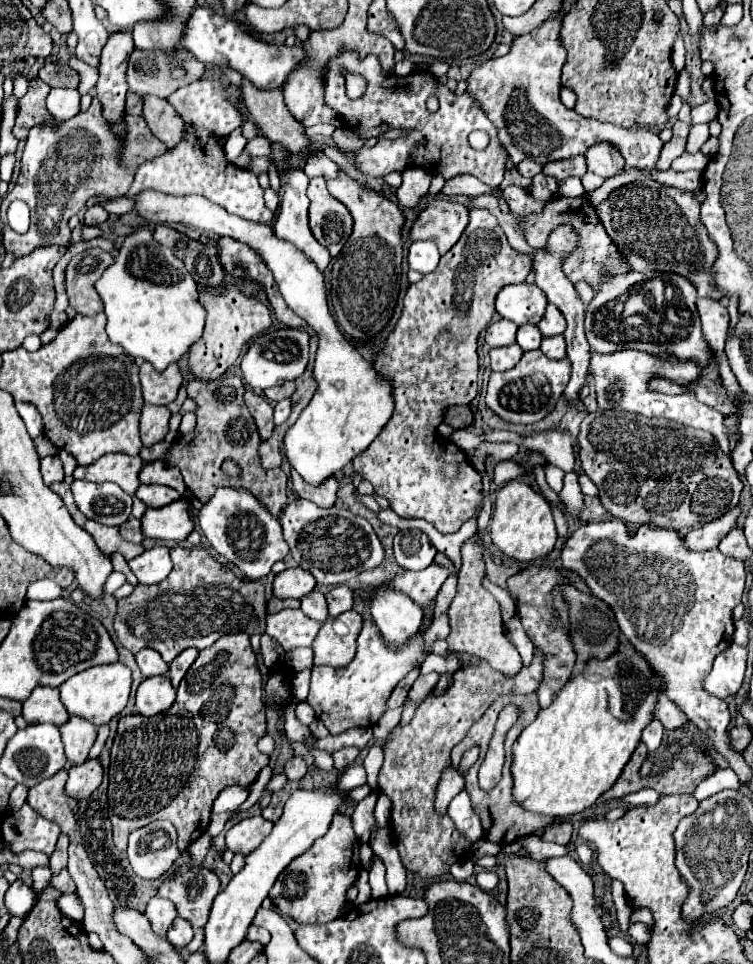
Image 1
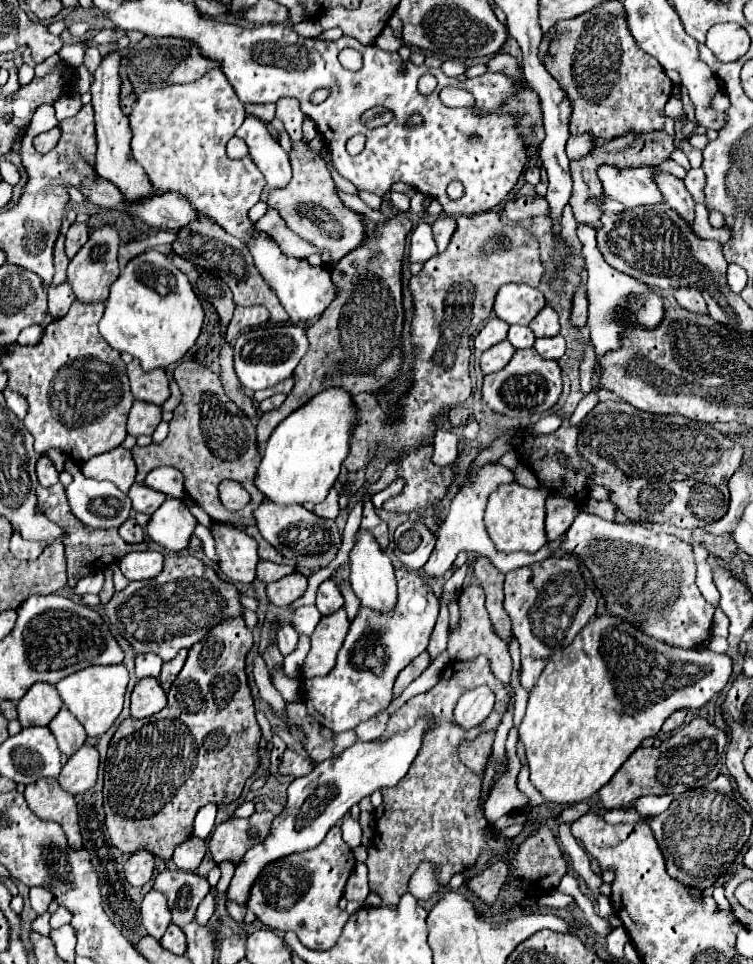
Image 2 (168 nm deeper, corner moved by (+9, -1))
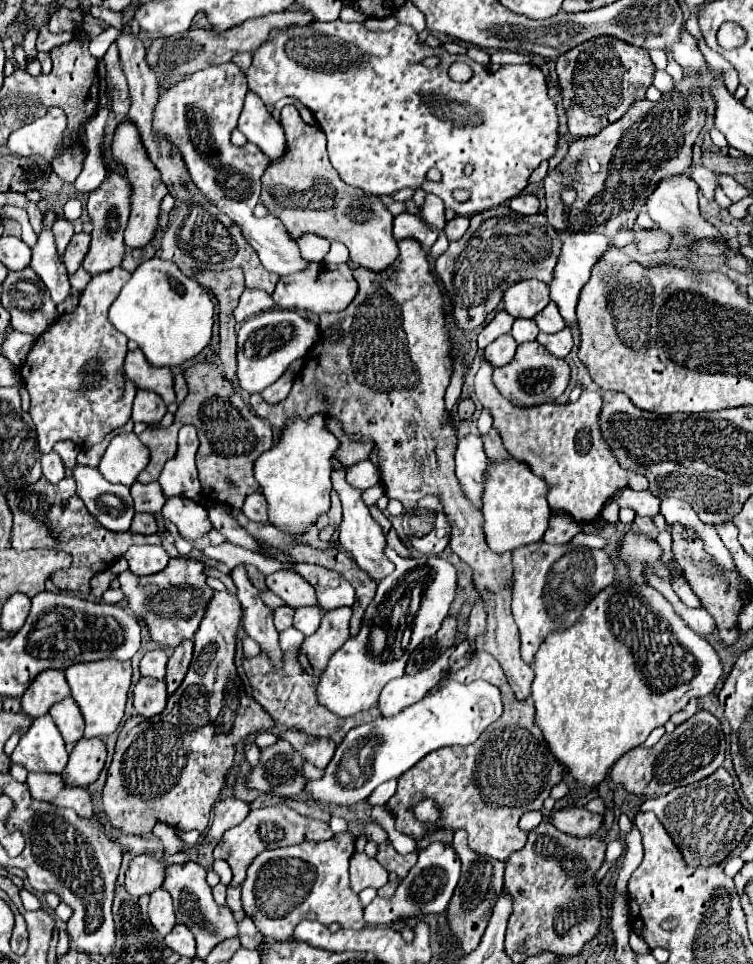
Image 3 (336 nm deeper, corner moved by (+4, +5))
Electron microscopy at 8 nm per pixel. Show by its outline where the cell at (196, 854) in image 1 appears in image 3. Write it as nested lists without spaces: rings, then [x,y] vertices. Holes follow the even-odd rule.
[[[222,796],[222,800],[218,798],[218,802],[214,804],[212,826],[210,826],[208,834],[204,836],[204,840],[220,840],[224,830],[228,830],[234,824],[238,824],[240,820],[244,820],[249,812],[249,804],[236,800],[234,796]]]

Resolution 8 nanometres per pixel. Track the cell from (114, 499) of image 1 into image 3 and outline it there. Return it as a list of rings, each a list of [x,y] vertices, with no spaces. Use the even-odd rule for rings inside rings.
[[[76,466],[74,480],[78,484],[78,496],[86,504],[88,512],[106,530],[126,532],[130,528],[134,516],[130,488],[108,482],[98,468],[90,466]]]

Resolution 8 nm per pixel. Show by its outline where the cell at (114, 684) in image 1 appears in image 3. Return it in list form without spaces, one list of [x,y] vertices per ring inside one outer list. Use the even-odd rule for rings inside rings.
[[[114,658],[98,660],[98,662],[84,662],[66,668],[66,680],[72,688],[72,698],[80,706],[80,712],[86,720],[84,738],[106,738],[112,734],[124,716],[124,706],[128,698],[128,688],[132,682],[132,666],[130,662],[120,662]]]

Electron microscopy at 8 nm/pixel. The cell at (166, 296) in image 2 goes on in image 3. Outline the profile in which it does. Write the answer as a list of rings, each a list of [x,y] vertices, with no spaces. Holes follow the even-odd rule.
[[[160,258],[146,260],[136,268],[132,278],[124,284],[120,296],[110,306],[108,316],[118,332],[126,334],[130,340],[138,344],[138,348],[144,352],[146,360],[152,366],[180,366],[186,360],[200,354],[212,340],[214,304],[210,300],[210,294],[194,278],[186,278],[172,262]]]

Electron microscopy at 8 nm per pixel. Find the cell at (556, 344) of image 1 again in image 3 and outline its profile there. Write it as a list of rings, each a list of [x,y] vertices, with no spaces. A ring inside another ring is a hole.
[[[564,328],[556,334],[544,334],[540,332],[536,338],[550,354],[554,354],[556,358],[566,358],[568,352],[572,350],[572,332],[570,328]]]

